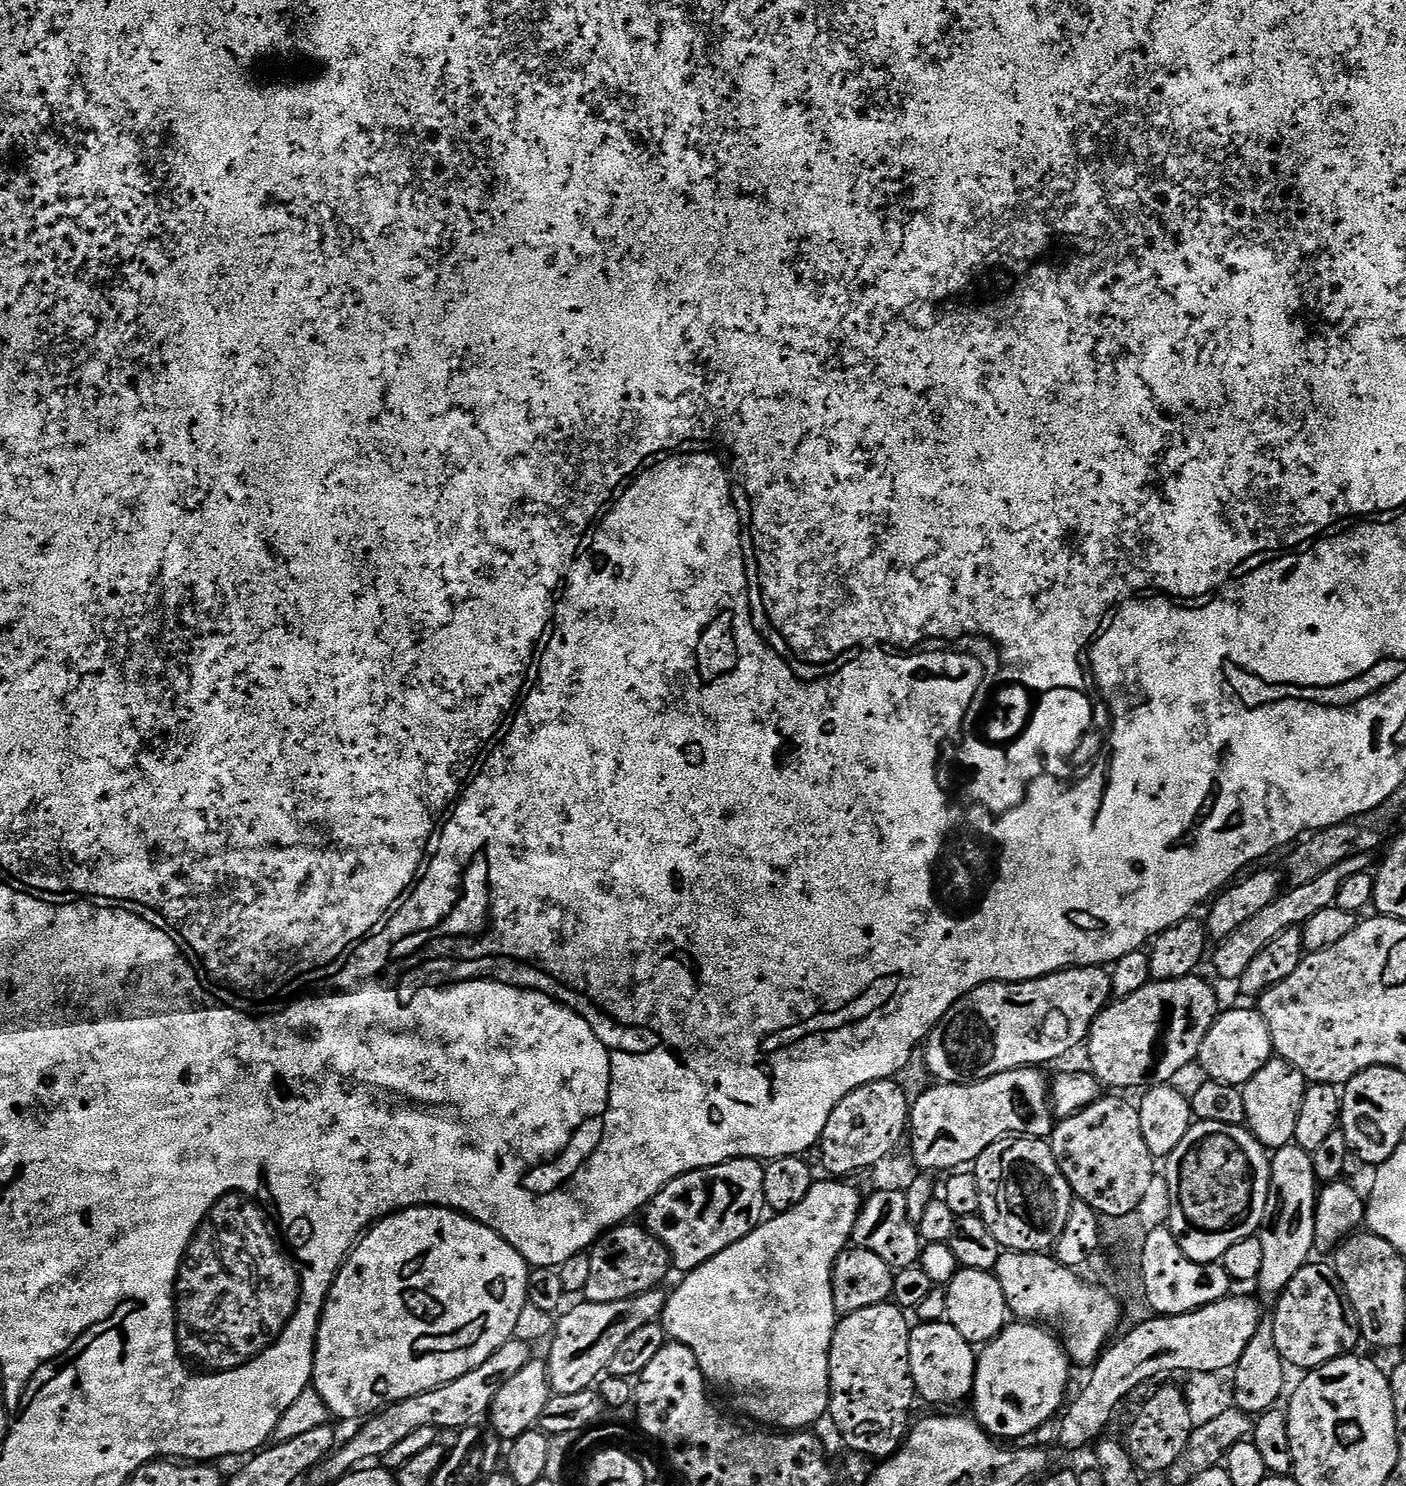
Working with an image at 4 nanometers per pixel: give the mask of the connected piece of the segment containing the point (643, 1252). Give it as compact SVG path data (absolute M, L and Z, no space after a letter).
M625 1222L601 1235L588 1252L590 1279L582 1296L587 1303L622 1302L661 1287L668 1276L670 1257L666 1246L647 1227Z

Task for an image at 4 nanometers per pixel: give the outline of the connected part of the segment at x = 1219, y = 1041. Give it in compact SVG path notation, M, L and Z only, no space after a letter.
M1255 1007L1232 1008L1221 1011L1217 1016L1214 1026L1206 1034L1200 1047L1198 1065L1209 1080L1217 1080L1223 1084L1243 1086L1268 1060L1273 1059L1274 1049L1270 1030L1264 1021L1264 1015Z

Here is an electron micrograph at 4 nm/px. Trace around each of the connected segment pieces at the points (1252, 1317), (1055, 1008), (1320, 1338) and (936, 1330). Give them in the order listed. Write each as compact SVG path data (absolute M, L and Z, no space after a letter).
M1229 1294L1223 1300L1207 1304L1186 1314L1177 1316L1153 1315L1139 1321L1132 1329L1101 1352L1095 1364L1091 1365L1088 1381L1076 1396L1072 1405L1063 1409L1064 1421L1060 1424L1060 1444L1070 1451L1095 1445L1112 1424L1120 1403L1135 1388L1163 1372L1184 1372L1225 1370L1235 1368L1250 1345L1255 1331L1260 1327L1262 1315L1260 1304L1248 1296Z
M1073 966L1064 969L1062 972L1052 972L1049 976L1040 976L1037 980L979 984L973 992L968 992L963 998L957 1000L954 1006L950 1006L950 1010L947 1014L936 1023L935 1028L933 1028L930 1035L928 1035L927 1041L923 1045L922 1055L933 1077L935 1077L937 1081L946 1084L972 1084L975 1080L985 1080L994 1074L1002 1074L1003 1072L1014 1070L1015 1068L1045 1066L1044 1064L1050 1063L1051 1060L1056 1060L1059 1056L1066 1055L1071 1048L1076 1048L1079 1044L1081 1047L1088 1039L1088 1032L1092 1029L1092 1024L1096 1020L1096 1016L1112 999L1111 975L1100 966L1089 966L1087 968L1077 968Z
M1308 1262L1304 1268L1298 1270L1291 1278L1290 1284L1286 1286L1275 1301L1276 1313L1270 1316L1271 1324L1274 1328L1274 1343L1280 1351L1281 1358L1285 1365L1303 1370L1320 1368L1326 1362L1330 1362L1339 1356L1347 1356L1355 1353L1356 1343L1361 1343L1362 1337L1360 1327L1356 1321L1354 1310L1350 1306L1350 1298L1338 1278L1335 1267L1324 1264L1314 1264Z
M947 1322L917 1323L908 1333L910 1338L910 1374L914 1378L917 1397L928 1404L956 1404L959 1400L968 1400L972 1387L976 1385L977 1349L954 1326Z

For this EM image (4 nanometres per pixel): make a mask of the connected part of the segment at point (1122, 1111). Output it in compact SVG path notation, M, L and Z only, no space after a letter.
M1104 1094L1082 1111L1065 1116L1050 1137L1058 1170L1072 1188L1075 1199L1086 1202L1104 1218L1131 1216L1148 1196L1157 1161L1142 1138L1140 1110L1135 1103Z

